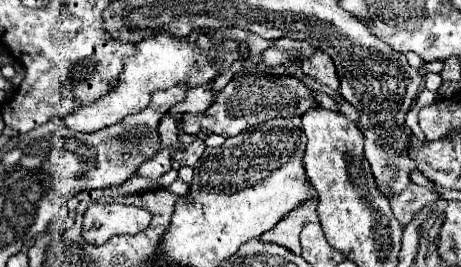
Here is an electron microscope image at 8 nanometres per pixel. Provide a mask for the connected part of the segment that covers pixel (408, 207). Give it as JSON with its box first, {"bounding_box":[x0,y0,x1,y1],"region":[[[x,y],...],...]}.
{"bounding_box":[390,184,438,226],"region":[[[410,184],[408,190],[404,190],[400,194],[394,194],[390,198],[390,206],[392,206],[392,212],[394,212],[394,216],[398,222],[402,226],[406,226],[408,220],[412,220],[414,214],[426,202],[432,202],[432,200],[438,200],[438,196],[432,190],[426,190],[426,188],[420,188],[416,184]]]}

